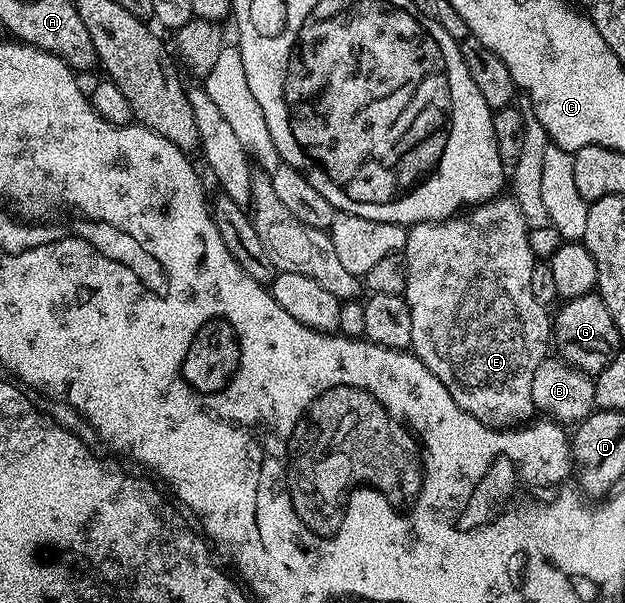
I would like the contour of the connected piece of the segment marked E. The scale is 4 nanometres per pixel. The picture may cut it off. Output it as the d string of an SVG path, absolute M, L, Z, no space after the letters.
M499 194L469 210L463 211L456 216L449 216L447 220L433 220L423 224L413 225L412 230L406 233L406 247L404 255L406 258L406 269L408 270L408 282L404 293L408 302L408 310L412 314L412 342L410 348L414 355L444 382L444 390L472 418L484 422L493 428L513 428L529 421L535 415L534 399L532 398L532 378L536 378L536 370L540 362L547 359L546 343L552 340L552 316L547 305L536 302L532 295L532 270L536 263L534 248L530 245L532 229L526 223L524 214L520 214L520 206L514 201L513 195Z

